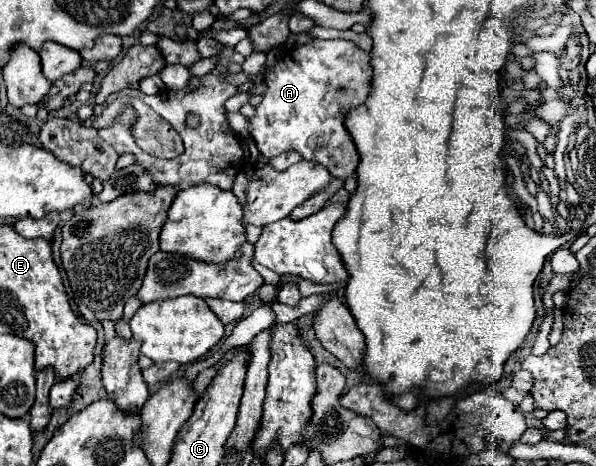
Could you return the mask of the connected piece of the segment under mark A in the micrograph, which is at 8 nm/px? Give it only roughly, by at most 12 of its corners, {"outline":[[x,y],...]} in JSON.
{"outline":[[311,40],[265,74],[249,134],[335,178],[359,156],[345,112],[369,96],[369,54]]}

